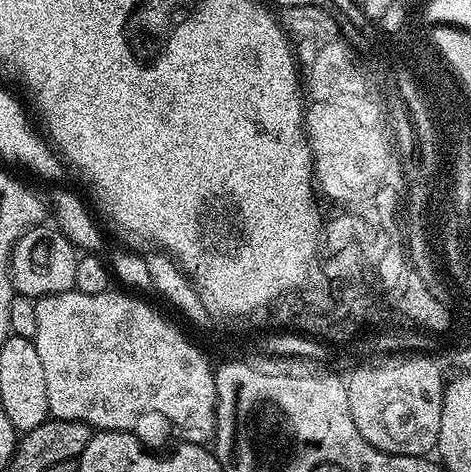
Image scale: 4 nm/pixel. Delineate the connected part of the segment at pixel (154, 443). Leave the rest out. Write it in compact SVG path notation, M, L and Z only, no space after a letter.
M74 289L68 291L67 293L44 295L43 298L36 300L36 328L33 342L36 343L37 348L39 349L39 361L43 364L43 374L47 381L47 405L49 406L49 414L52 416L52 418L55 419L66 419L67 421L83 421L86 423L86 425L88 425L88 427L92 427L97 431L126 431L127 433L134 435L135 438L141 440L142 444L144 444L144 446L149 449L161 449L161 446L163 446L164 443L168 441L168 439L173 439L172 441L176 441L177 443L200 443L202 445L208 444L213 437L213 428L215 426L215 416L217 413L217 394L215 393L215 381L213 380L214 368L212 366L209 367L208 357L205 356L204 353L201 352L200 349L197 348L191 340L185 339L184 333L181 332L179 328L172 327L172 325L169 324L168 321L165 320L164 317L161 316L155 308L148 307L148 305L145 304L143 300L141 300L144 298L135 298L139 299L132 299L132 297L129 295L120 295L116 289L110 289L104 291L103 293L95 293L94 295L91 293L83 293L82 291Z

